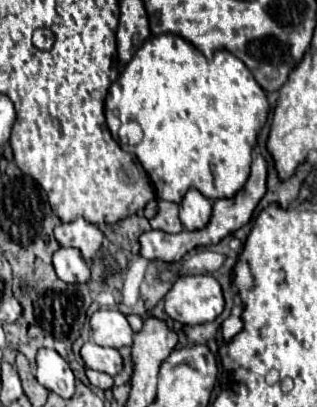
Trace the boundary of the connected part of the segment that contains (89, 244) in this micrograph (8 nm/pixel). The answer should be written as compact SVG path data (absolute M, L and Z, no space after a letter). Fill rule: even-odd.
M78 218L68 224L58 224L54 228L54 238L64 248L78 248L82 258L90 262L100 250L104 234L98 230L98 226L86 222L84 218Z

